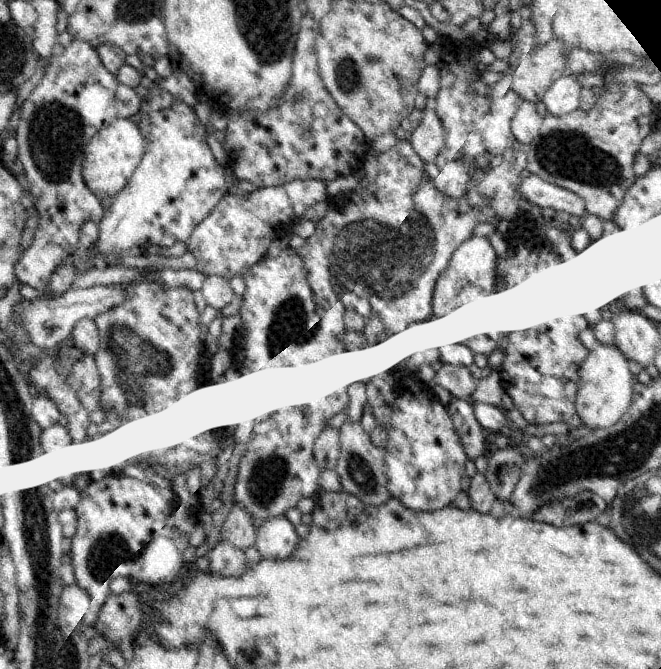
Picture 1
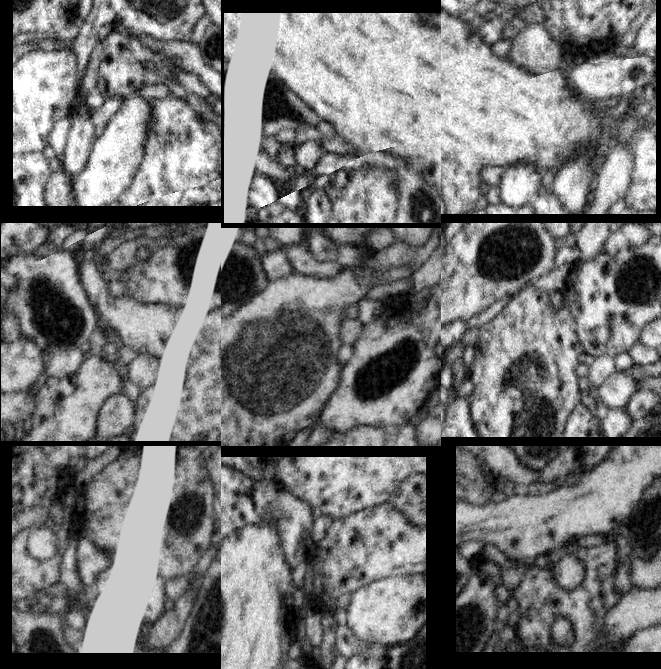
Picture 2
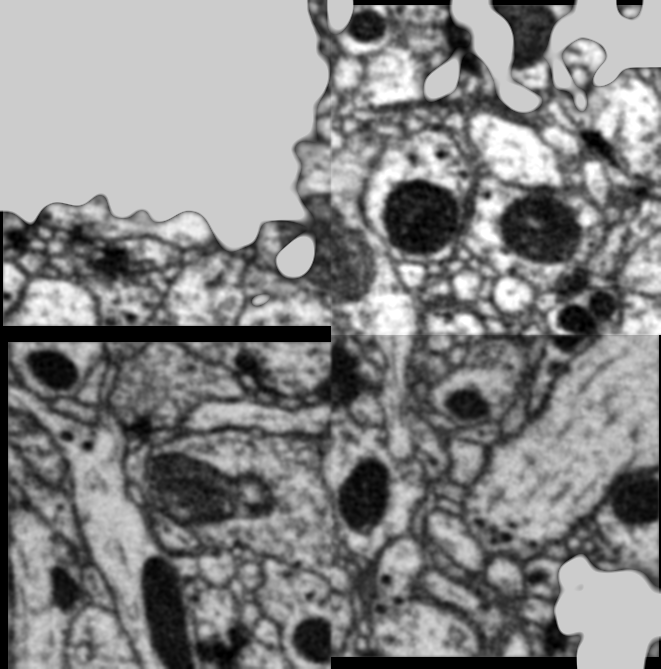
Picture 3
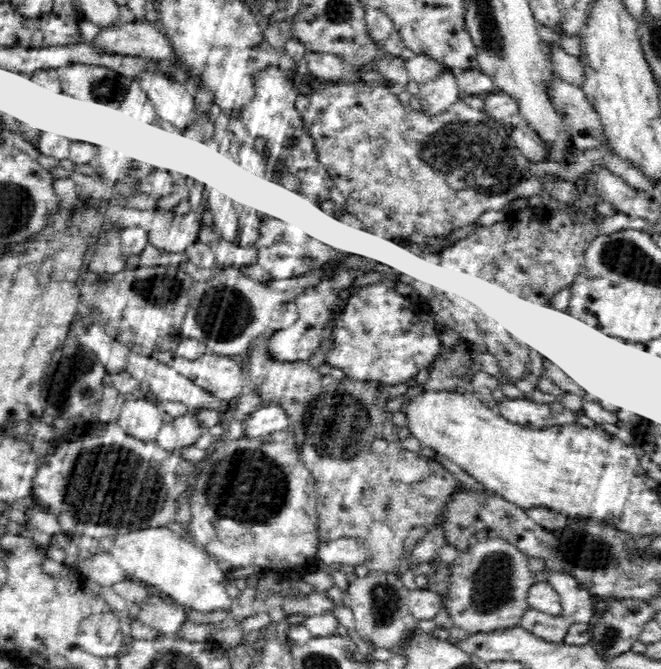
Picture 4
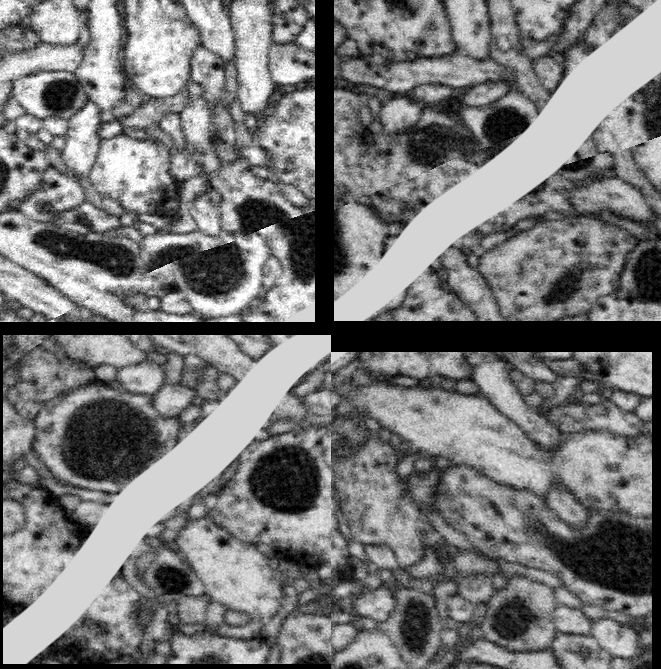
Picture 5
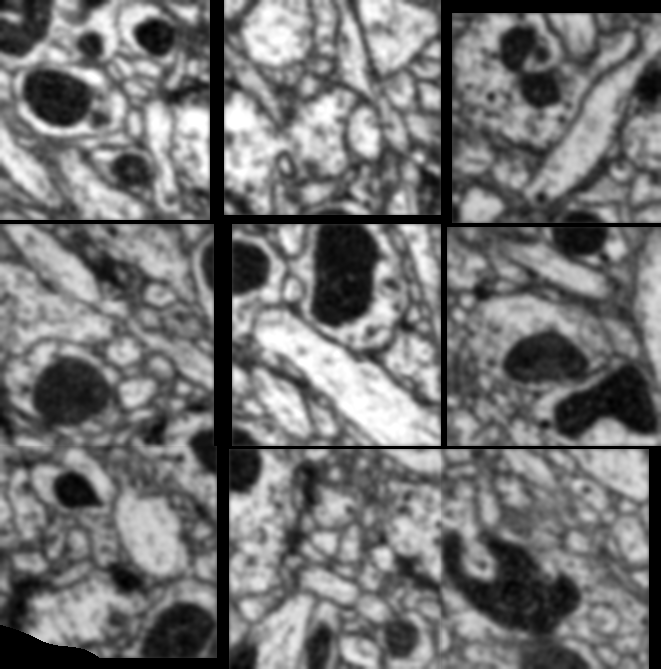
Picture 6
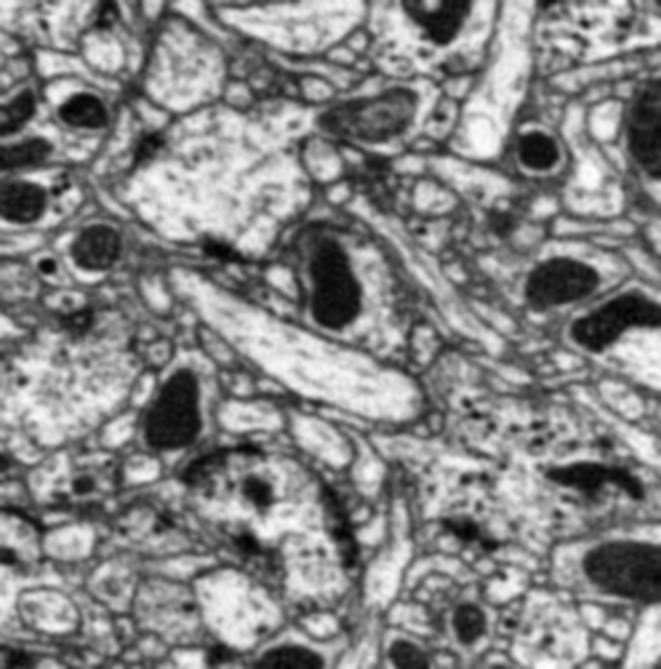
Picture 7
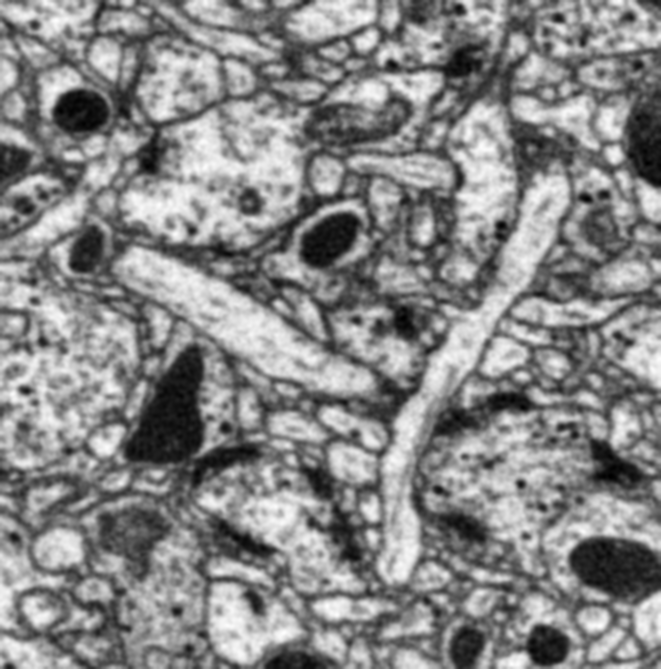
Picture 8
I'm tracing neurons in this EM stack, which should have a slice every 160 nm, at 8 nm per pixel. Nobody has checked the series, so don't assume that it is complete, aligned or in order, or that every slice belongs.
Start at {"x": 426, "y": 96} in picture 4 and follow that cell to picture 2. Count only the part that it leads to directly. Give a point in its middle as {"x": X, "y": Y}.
{"x": 614, "y": 394}

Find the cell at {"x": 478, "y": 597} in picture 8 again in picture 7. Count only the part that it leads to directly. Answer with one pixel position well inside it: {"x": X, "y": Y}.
{"x": 509, "y": 583}

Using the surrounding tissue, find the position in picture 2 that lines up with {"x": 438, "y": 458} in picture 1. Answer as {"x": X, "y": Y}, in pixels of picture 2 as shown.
{"x": 358, "y": 196}

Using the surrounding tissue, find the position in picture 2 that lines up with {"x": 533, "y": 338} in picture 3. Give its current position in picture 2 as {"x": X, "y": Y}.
{"x": 310, "y": 151}

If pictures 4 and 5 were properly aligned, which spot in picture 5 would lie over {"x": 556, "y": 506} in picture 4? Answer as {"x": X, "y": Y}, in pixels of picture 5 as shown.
{"x": 590, "y": 518}

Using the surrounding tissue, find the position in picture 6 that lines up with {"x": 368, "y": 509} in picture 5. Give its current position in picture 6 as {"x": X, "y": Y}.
{"x": 323, "y": 497}

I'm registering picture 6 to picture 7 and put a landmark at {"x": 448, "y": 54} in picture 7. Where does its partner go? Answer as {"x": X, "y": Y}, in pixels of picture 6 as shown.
{"x": 532, "y": 117}

